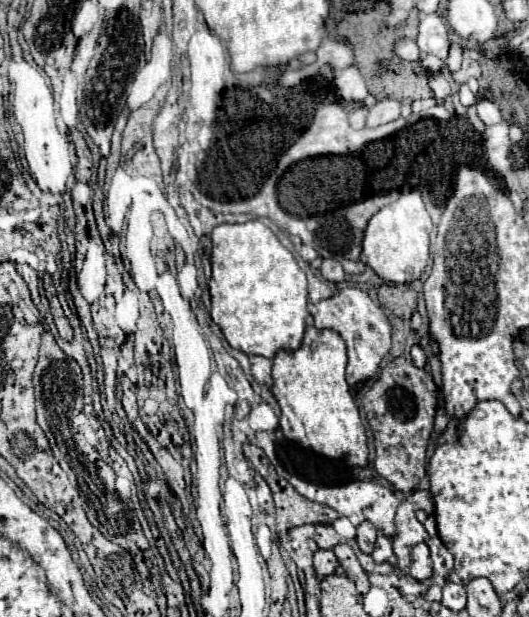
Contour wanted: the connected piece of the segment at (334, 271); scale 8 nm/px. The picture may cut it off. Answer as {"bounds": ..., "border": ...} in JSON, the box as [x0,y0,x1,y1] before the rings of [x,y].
{"bounds":[320,259,346,283],"border":[[[324,259],[322,267],[320,267],[320,273],[322,273],[324,279],[328,279],[332,283],[342,283],[346,279],[346,273],[336,259]]]}

